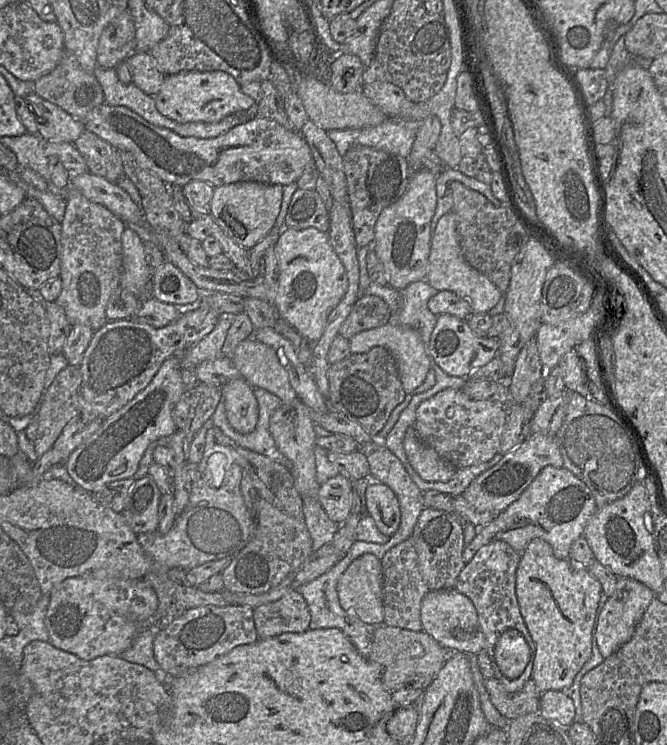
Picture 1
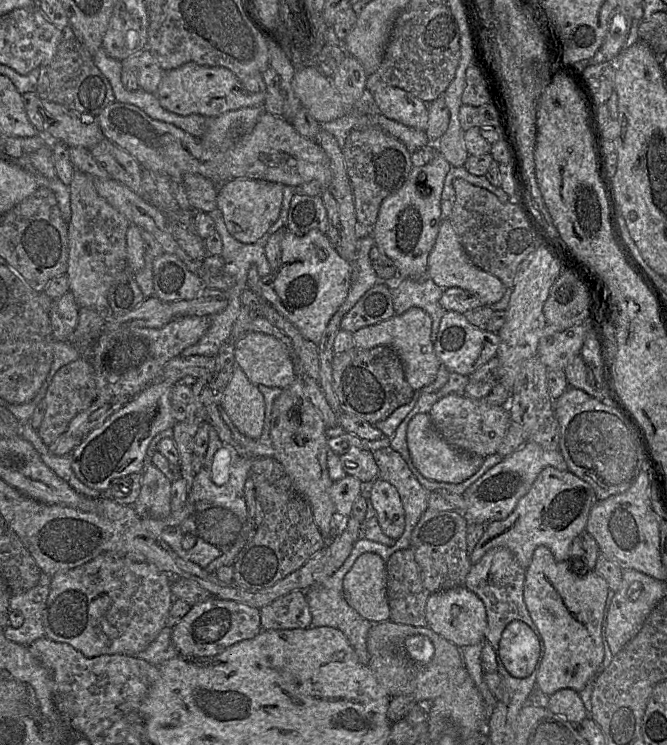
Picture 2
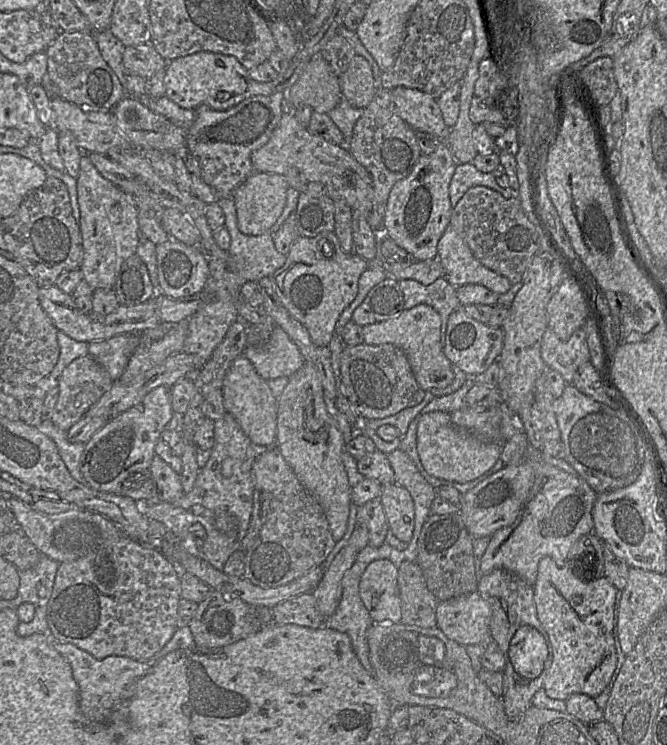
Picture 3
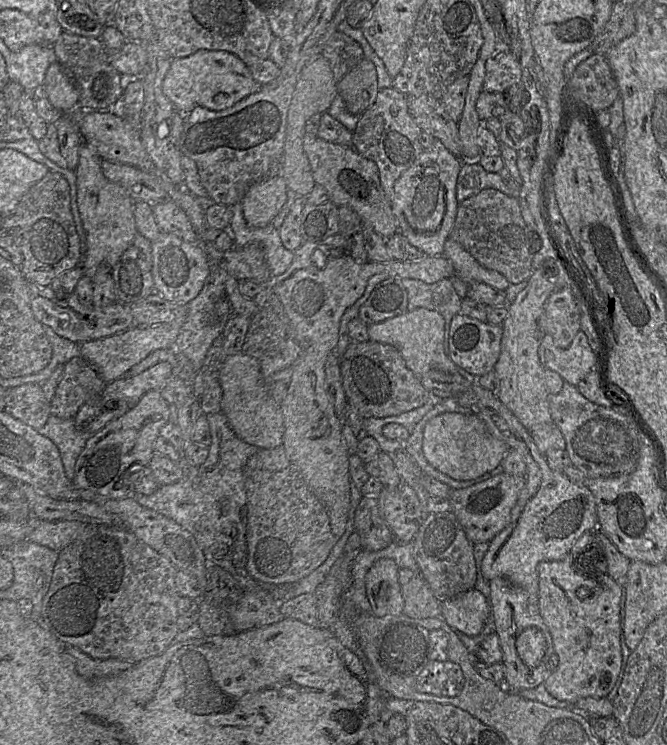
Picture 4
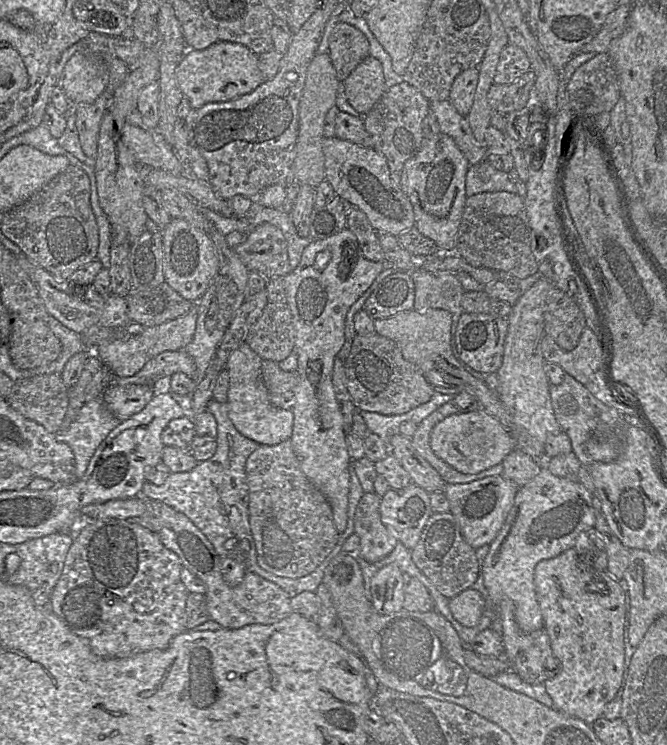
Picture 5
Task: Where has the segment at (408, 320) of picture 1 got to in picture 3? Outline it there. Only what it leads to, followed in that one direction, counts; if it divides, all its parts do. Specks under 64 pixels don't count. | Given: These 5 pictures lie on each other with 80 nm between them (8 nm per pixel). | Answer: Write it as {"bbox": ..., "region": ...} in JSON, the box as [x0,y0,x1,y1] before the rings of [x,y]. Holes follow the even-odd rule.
{"bbox":[398,277,461,345],"region":[[[444,277],[436,279],[429,285],[423,285],[413,279],[402,279],[398,281],[404,296],[404,310],[409,310],[419,304],[425,304],[438,312],[441,317],[441,334],[443,336],[444,345],[448,318],[453,311],[461,307],[460,301],[456,295],[456,287],[451,285]]]}

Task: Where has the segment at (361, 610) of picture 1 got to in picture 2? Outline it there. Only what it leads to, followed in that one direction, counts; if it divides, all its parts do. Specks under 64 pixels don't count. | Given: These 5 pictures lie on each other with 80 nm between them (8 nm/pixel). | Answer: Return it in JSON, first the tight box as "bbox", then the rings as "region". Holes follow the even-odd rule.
{"bbox":[343,553,390,623],"region":[[[377,553],[357,558],[343,580],[347,603],[371,623],[390,620],[386,562]]]}

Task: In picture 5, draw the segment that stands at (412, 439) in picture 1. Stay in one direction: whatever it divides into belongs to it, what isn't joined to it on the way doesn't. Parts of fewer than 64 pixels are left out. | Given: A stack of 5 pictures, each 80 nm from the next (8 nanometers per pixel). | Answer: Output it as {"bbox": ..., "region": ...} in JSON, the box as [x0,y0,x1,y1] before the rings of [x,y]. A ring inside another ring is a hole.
{"bbox":[430,409,515,474],"region":[[[483,409],[465,414],[453,414],[438,422],[430,433],[434,454],[464,474],[478,474],[503,462],[515,447],[510,431]]]}

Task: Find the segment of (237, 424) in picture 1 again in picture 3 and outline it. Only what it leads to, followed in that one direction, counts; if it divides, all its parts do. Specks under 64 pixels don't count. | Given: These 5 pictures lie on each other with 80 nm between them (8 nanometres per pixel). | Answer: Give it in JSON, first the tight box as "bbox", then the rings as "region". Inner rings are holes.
{"bbox":[223,356,277,447],"region":[[[238,356],[230,365],[224,378],[223,402],[249,439],[266,447],[276,447],[277,399],[273,396],[267,380],[263,379],[245,356]]]}

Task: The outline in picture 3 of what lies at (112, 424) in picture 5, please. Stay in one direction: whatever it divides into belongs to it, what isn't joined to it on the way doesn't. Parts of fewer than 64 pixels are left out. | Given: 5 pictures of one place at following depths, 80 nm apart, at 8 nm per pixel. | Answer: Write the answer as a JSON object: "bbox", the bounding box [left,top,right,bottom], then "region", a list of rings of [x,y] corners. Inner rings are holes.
{"bbox":[37,419,85,484],"region":[[[45,419],[37,429],[53,440],[59,454],[71,477],[79,483],[85,484],[80,473],[80,460],[85,449],[84,443],[71,443],[67,439],[67,431],[57,428],[49,419]]]}

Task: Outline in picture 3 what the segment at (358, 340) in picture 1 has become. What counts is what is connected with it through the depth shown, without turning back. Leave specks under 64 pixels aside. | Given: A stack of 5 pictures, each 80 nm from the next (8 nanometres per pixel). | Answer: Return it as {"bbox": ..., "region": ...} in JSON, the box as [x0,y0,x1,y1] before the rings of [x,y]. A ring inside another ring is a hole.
{"bbox":[362,304,454,391],"region":[[[419,304],[381,322],[362,327],[363,341],[368,345],[392,344],[406,355],[414,377],[425,391],[445,388],[454,380],[454,365],[443,352],[441,317],[432,307]]]}

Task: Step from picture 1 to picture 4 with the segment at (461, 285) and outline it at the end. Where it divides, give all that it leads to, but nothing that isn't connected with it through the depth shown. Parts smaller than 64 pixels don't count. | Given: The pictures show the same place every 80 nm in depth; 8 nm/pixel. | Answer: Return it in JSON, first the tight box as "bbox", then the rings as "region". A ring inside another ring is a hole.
{"bbox":[443,238,509,290],"region":[[[451,238],[444,243],[443,256],[450,260],[455,274],[467,283],[485,283],[498,290],[506,290],[509,286],[508,280],[501,273],[482,266]]]}

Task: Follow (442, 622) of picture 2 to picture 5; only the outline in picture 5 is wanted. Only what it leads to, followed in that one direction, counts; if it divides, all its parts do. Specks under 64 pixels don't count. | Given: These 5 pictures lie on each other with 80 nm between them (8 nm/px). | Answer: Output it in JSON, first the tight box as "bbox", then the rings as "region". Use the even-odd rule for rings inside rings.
{"bbox":[449,588,485,627],"region":[[[469,588],[449,600],[453,618],[461,625],[475,627],[479,624],[485,609],[485,600],[481,593]]]}

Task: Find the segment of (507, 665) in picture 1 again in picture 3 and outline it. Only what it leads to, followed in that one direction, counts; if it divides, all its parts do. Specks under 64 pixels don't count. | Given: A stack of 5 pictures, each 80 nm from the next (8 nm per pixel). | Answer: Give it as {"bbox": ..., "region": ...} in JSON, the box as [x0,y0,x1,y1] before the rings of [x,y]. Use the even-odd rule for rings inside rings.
{"bbox":[508,626,547,678],"region":[[[520,626],[508,649],[508,658],[514,670],[524,678],[534,678],[543,669],[547,657],[545,637],[532,626]]]}

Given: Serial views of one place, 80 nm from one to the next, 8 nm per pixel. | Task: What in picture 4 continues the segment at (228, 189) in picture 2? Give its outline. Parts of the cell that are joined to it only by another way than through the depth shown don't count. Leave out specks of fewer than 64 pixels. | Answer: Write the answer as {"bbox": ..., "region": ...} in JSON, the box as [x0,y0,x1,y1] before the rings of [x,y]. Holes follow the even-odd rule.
{"bbox":[239,175,287,228],"region":[[[280,175],[250,186],[239,204],[246,225],[261,228],[272,222],[286,200],[287,186]]]}

